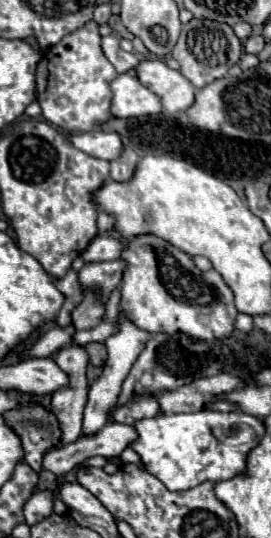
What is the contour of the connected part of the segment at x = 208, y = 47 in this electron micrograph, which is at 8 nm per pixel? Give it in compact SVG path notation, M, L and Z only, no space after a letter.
M192 18L188 24L182 26L182 34L172 50L172 56L180 62L180 72L196 88L204 88L206 84L226 76L228 68L240 60L240 50L242 50L242 42L236 38L236 34L228 24Z

